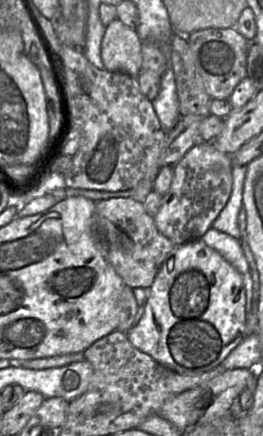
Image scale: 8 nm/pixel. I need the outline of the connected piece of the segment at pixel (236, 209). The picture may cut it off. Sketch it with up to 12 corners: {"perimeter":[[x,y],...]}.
{"perimeter":[[233,166],[226,206],[212,228],[236,239],[246,236],[238,216],[243,207],[247,166]]}

